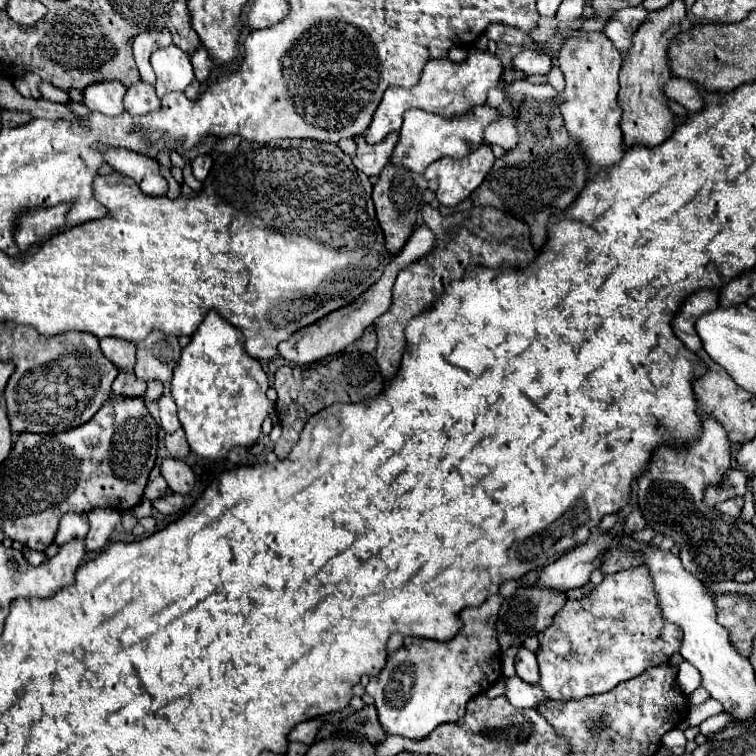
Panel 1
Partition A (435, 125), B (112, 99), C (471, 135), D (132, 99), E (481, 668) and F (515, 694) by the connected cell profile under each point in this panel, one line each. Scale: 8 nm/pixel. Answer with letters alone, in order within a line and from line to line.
A C
B
D
E
F

